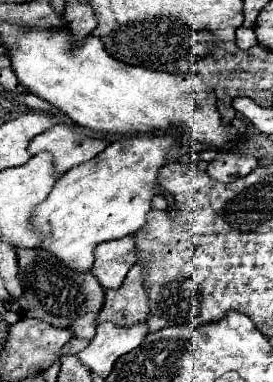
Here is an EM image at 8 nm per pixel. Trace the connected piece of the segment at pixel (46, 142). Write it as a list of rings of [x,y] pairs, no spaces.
[[[56,123],[46,133],[30,141],[30,155],[38,155],[42,151],[50,153],[54,157],[54,169],[58,169],[58,173],[66,173],[68,169],[90,161],[104,149],[106,141],[86,137],[66,123]]]

